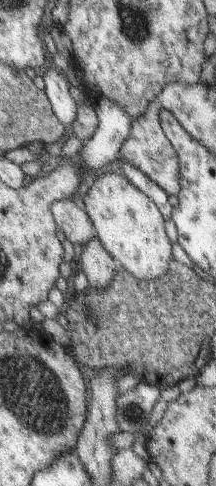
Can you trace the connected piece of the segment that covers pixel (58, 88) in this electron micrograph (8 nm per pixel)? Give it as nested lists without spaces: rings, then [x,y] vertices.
[[[55,68],[46,70],[43,76],[48,99],[52,104],[55,114],[63,124],[70,127],[78,115],[78,105],[71,94],[69,78],[63,71]]]

